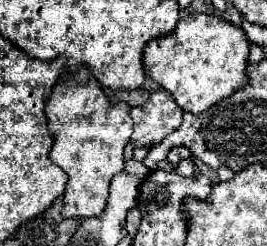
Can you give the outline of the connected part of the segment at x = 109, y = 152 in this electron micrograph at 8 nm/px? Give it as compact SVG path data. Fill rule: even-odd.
M78 68L76 72L62 76L56 88L52 88L52 96L46 104L46 116L54 138L50 160L68 174L62 208L64 218L88 218L104 210L108 184L116 172L122 172L122 152L132 136L132 118L128 112L128 104L112 104L106 98L106 92L88 68Z

